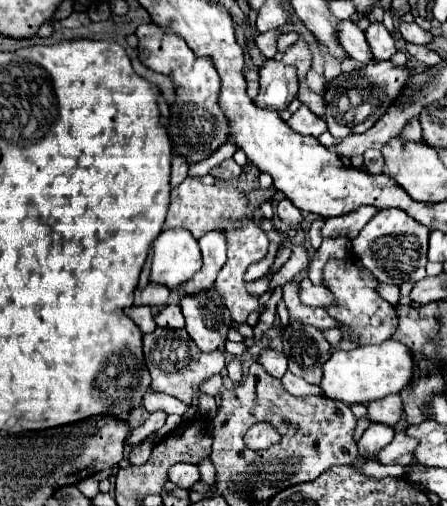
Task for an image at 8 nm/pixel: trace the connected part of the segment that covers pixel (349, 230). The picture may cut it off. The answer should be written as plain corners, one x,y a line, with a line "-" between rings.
359,207
359,211
353,211
349,215
339,215
339,217
331,217
325,221
321,235
323,237
335,237
335,235
345,235
349,239
355,239
361,229
377,215
379,211
371,209
371,207

